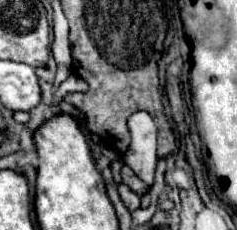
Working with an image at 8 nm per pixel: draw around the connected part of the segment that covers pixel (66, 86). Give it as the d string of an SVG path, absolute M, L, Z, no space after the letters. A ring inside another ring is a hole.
M71 75L71 77L67 77L61 85L59 85L59 89L55 91L55 103L59 103L67 93L73 92L86 92L89 89L87 83L76 75Z

